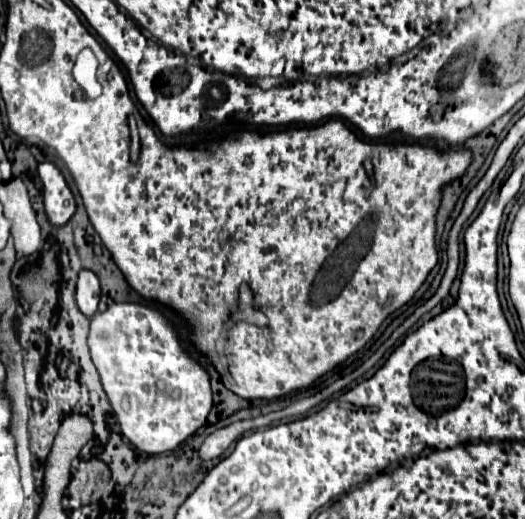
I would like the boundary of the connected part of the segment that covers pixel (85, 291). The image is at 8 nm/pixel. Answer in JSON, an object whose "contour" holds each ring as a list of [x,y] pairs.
{"contour":[[[81,270],[77,280],[77,306],[85,316],[93,316],[99,304],[99,280],[91,270]]]}

